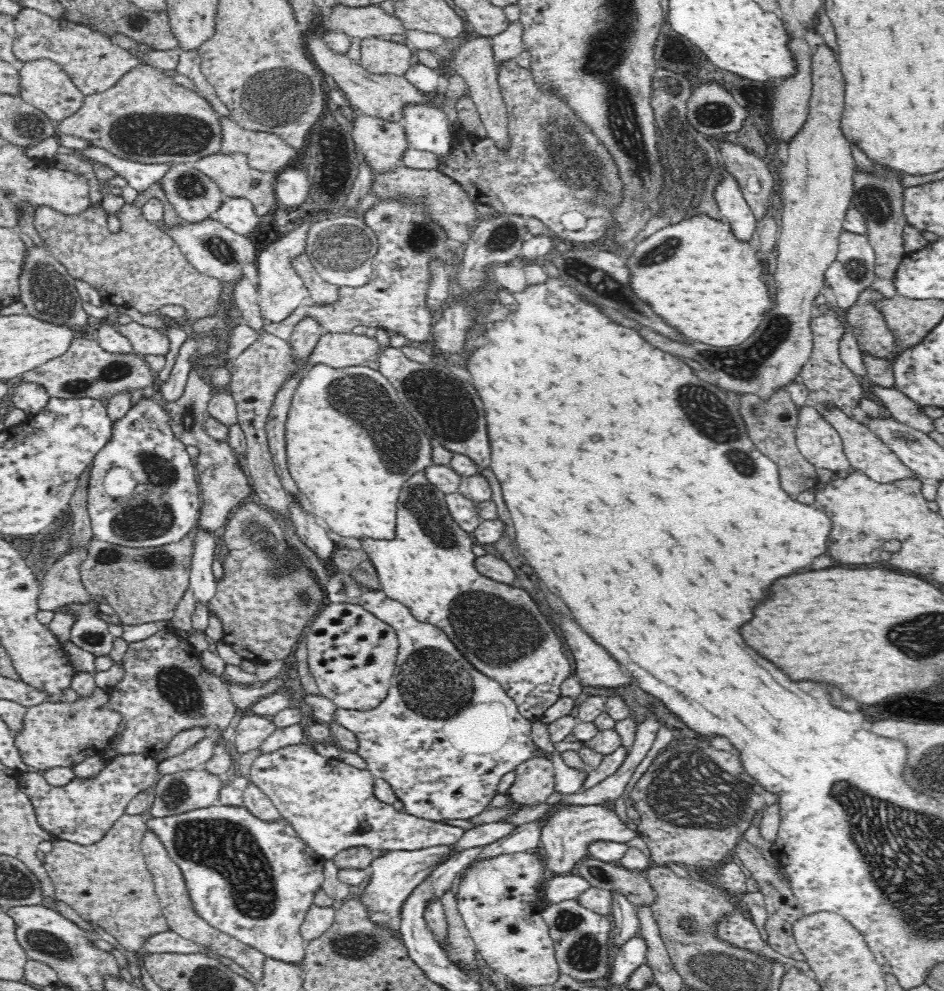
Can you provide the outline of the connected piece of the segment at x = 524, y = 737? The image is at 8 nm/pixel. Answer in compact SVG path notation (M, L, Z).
M338 571L338 574L334 574L330 578L330 582L328 582L325 592L328 592L327 600L330 600L331 603L362 606L376 616L376 619L392 626L396 632L399 644L395 664L396 670L391 680L391 687L387 698L378 708L370 711L352 711L338 707L336 711L332 712L332 721L336 721L336 723L344 726L344 728L352 731L357 736L359 744L357 753L366 760L367 769L376 779L384 779L391 784L396 796L404 803L405 811L408 814L431 821L450 820L450 818L466 820L466 818L478 816L478 814L485 811L484 808L487 808L488 804L492 802L492 798L498 793L498 782L503 774L516 770L516 766L520 762L532 758L532 756L545 753L542 749L538 748L538 745L534 744L532 737L530 737L532 722L518 712L517 705L507 695L502 685L496 682L496 680L492 680L489 676L482 674L477 668L474 668L474 665L454 646L450 638L443 631L440 631L440 628L429 623L419 622L411 613L411 610L404 604L392 600L382 590L367 590L364 586L356 582L356 580L352 579L350 573Z

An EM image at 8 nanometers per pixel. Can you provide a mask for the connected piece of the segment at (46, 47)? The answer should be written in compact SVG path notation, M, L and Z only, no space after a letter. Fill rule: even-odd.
M22 8L14 19L15 39L12 52L17 60L28 62L36 58L49 58L57 62L82 95L88 97L112 89L128 70L144 63L128 50L112 43L110 37L92 31L90 27L71 23L66 19L54 19L34 10Z

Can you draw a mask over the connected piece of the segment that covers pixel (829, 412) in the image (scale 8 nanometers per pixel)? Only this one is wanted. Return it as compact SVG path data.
M822 406L819 407L819 412L839 432L847 459L853 469L862 472L863 478L880 484L892 484L910 477L918 477L866 425L853 420L836 407L828 409Z

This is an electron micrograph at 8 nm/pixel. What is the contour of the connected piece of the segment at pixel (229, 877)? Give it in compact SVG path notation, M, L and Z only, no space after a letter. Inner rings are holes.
M214 804L172 816L147 816L145 821L180 867L196 914L206 923L259 950L266 958L300 965L306 956L301 926L313 905L314 893L323 883L325 858L300 838L283 817L260 820L242 806Z

